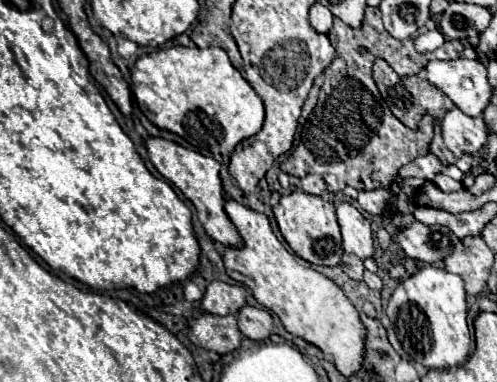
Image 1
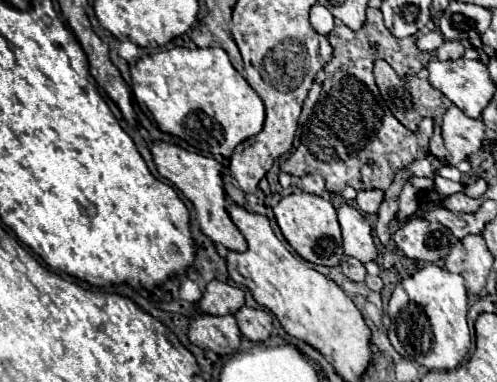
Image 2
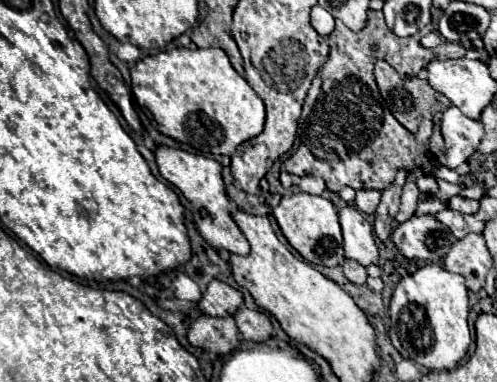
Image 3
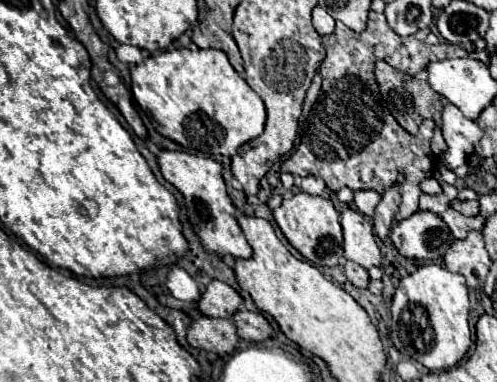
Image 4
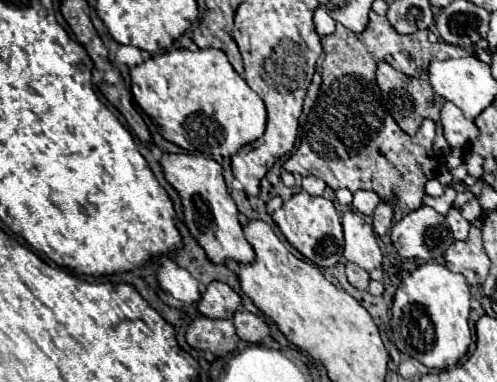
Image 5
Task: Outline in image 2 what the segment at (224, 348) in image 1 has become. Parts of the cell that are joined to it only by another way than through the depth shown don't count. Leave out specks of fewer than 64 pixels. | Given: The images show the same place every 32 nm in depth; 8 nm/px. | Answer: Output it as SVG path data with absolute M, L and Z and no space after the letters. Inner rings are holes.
M198 316L188 330L188 340L194 346L204 350L212 350L218 356L226 356L238 350L240 346L240 330L236 326L234 316Z

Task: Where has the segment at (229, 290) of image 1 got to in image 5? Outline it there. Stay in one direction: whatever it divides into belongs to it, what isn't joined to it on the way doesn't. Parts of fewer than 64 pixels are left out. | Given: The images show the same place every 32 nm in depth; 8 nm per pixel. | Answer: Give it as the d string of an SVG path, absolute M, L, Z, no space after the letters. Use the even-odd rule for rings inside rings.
M210 282L204 296L198 302L198 310L208 318L232 318L240 308L242 298L222 282Z

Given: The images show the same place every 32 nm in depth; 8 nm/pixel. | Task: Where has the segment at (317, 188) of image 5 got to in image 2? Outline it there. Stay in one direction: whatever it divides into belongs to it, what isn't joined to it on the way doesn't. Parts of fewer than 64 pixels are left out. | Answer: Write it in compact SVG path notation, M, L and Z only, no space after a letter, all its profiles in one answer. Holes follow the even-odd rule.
M308 174L300 180L300 190L290 196L284 196L278 206L274 208L276 222L288 240L288 244L306 260L312 264L322 266L338 266L344 252L342 252L342 236L340 236L340 224L336 218L336 208L330 200L324 200L320 196L312 194L324 194L326 186L324 180L318 174ZM308 192L308 194L306 194Z

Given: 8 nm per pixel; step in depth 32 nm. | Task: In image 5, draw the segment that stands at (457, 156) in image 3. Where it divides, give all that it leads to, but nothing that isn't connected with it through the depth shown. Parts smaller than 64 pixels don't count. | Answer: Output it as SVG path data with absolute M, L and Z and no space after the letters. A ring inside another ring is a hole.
M444 102L440 122L444 128L444 138L452 148L452 156L448 156L448 168L456 168L462 164L462 156L470 150L472 140L478 136L478 128L474 122L466 120L462 110L452 102Z

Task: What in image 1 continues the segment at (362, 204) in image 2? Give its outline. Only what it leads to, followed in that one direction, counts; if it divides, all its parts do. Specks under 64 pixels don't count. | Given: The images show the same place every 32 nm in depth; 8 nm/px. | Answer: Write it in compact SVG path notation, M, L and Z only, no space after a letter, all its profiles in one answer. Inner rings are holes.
M380 188L380 190L370 190L370 192L360 192L358 194L358 198L356 198L356 202L360 204L360 208L364 210L364 212L368 212L368 214L382 214L382 208L384 208L384 204L388 204L392 200L392 196L390 196L390 192L384 188Z

